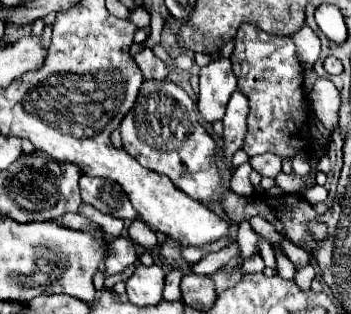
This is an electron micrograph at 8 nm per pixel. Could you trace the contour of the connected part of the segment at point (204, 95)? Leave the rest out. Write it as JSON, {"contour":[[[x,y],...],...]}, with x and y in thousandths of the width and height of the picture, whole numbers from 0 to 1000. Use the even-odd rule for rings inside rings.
{"contour":[[[644,182],[610,188],[570,220],[570,296],[564,296],[564,354],[598,392],[632,379],[644,360],[650,315],[672,283],[672,239],[661,226],[661,194]]]}

